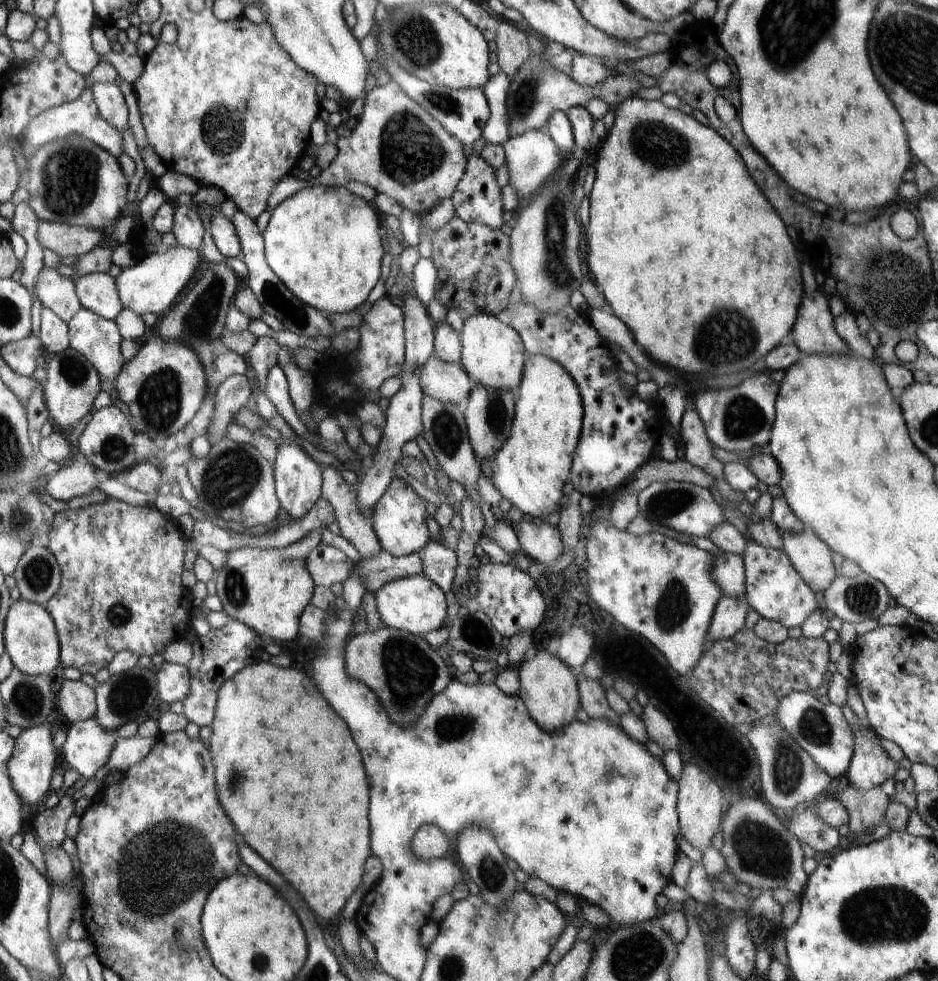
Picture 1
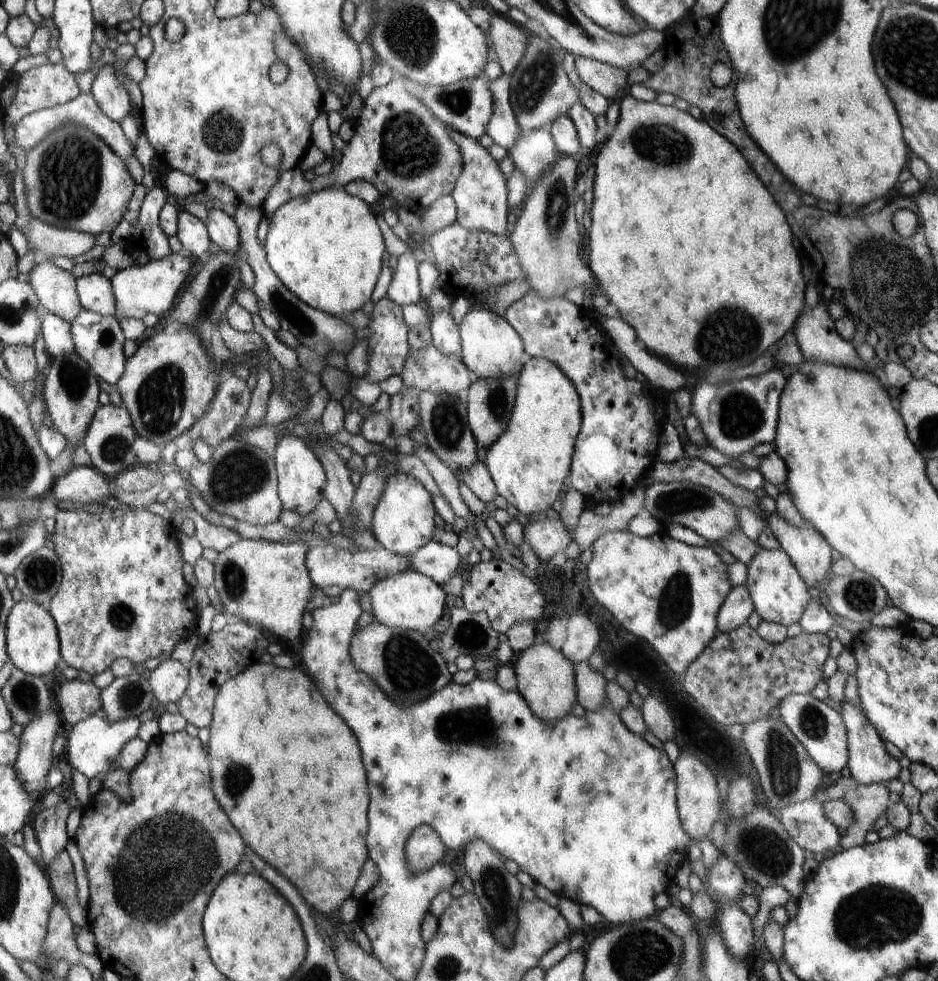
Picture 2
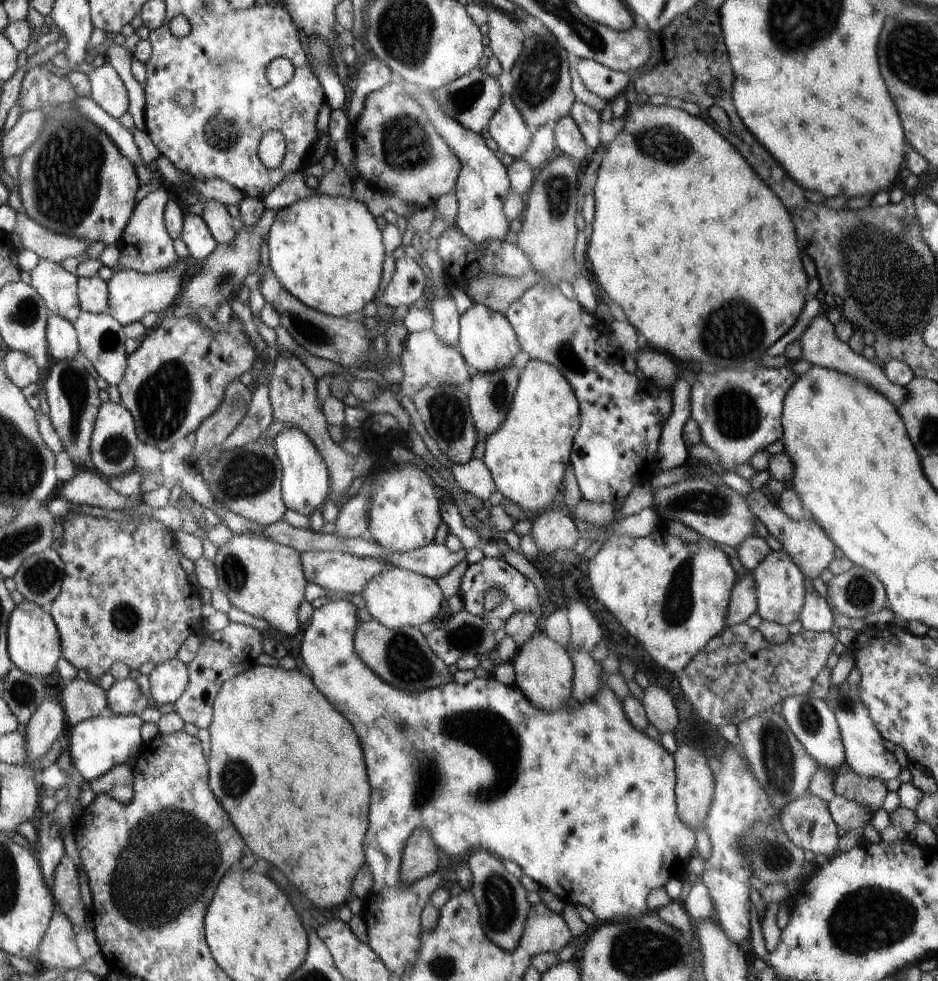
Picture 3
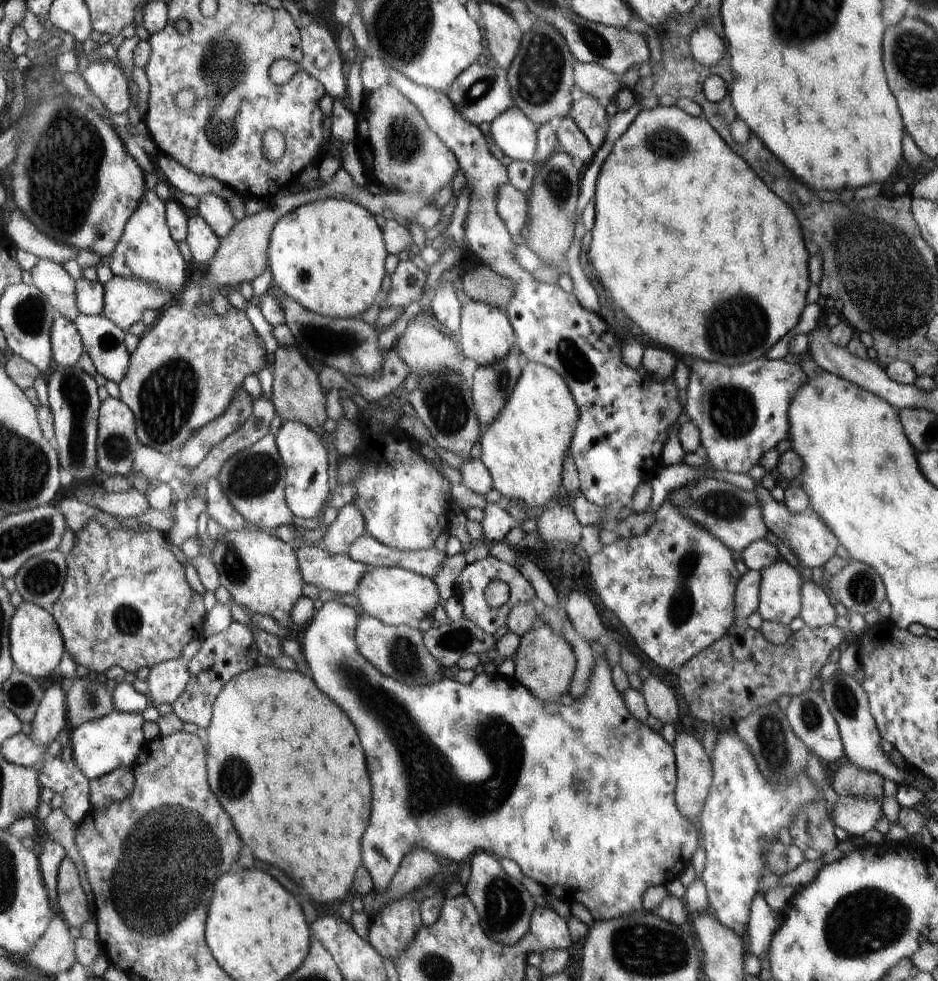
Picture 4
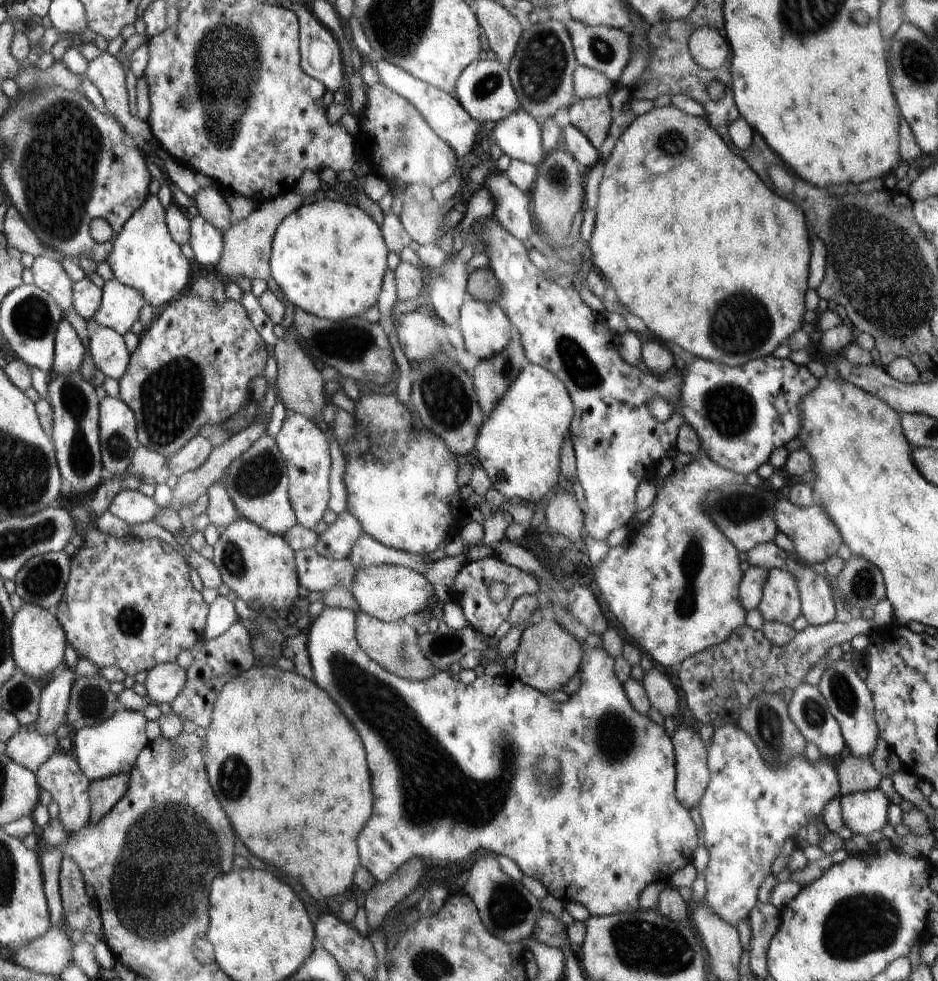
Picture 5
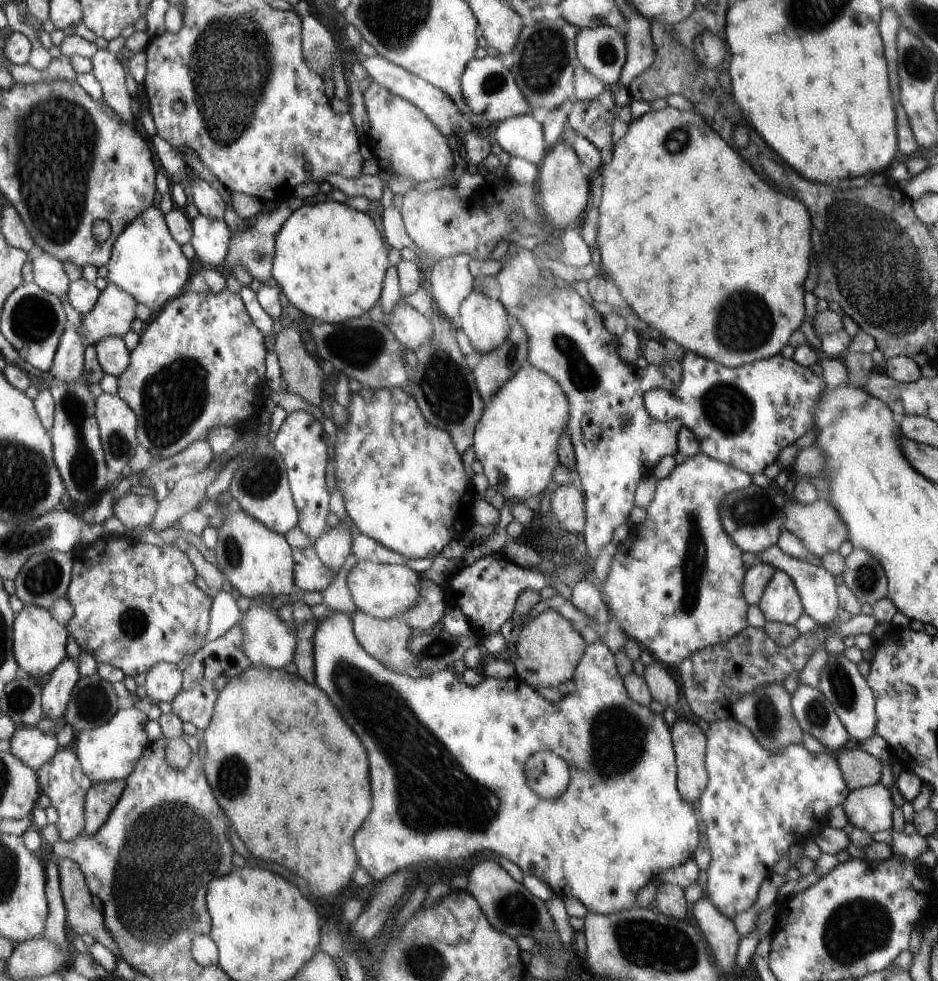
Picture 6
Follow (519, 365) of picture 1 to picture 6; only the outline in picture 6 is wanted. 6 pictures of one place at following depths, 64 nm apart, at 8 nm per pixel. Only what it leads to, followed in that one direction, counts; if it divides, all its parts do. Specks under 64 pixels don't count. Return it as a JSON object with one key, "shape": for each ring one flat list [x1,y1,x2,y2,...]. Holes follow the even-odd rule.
{"shape":[[478,289,464,298,459,309,458,327,470,340,474,350,482,354,492,352,506,342,511,322,506,308]]}

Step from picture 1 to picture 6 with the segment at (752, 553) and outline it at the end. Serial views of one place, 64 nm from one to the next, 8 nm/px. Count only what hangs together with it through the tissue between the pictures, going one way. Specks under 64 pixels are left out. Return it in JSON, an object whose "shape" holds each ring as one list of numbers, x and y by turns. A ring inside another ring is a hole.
{"shape":[[776,569,757,604,767,621,793,625,804,614,800,595,792,578]]}

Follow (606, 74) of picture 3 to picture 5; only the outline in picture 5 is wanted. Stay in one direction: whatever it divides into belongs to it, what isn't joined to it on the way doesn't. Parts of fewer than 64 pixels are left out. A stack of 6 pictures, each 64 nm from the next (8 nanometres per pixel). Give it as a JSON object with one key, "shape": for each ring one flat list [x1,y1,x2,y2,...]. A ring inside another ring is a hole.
{"shape":[[579,65,573,73,573,86,575,98,590,99,610,96,619,85,614,84,604,74]]}

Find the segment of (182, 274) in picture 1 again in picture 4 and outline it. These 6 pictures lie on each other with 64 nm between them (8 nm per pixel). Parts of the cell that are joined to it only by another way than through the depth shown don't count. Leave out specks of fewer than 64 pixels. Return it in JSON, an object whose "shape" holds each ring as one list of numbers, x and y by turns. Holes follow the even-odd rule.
{"shape":[[114,276,103,288,104,310,100,316,114,322,125,333,141,322,144,310,161,312,173,299,172,292,156,290,140,278]]}

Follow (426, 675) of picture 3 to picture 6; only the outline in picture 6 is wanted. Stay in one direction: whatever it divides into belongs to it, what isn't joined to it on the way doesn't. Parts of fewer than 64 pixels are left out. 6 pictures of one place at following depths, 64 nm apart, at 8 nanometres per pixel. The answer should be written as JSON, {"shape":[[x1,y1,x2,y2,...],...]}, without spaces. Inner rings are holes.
{"shape":[[357,610,354,618,352,618,352,627,356,639,360,646,364,648,364,651,377,662,380,662,380,665,383,665,387,670,400,675,421,676,414,673,414,670,416,670,416,664,414,664,416,656,408,650,408,644,410,644,413,632,403,616,397,615,385,620,379,620]]}

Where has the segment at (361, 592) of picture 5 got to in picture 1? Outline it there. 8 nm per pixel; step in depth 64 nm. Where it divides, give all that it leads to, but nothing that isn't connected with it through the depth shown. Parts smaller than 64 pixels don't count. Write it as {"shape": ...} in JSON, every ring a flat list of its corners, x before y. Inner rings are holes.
{"shape":[[424,574,407,576,385,584,374,593,374,600,380,618,386,627,392,627,421,638,427,632,442,628,447,618,448,602,444,591]]}

